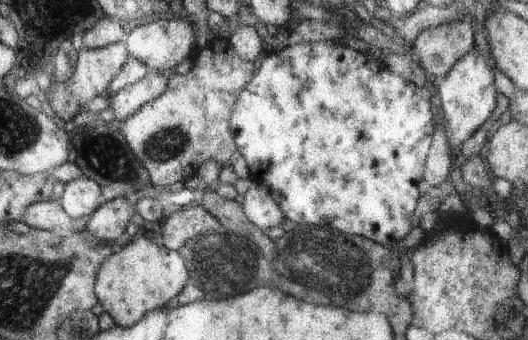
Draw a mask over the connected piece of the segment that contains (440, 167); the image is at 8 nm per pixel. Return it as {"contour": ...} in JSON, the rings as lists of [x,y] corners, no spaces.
{"contour":[[[444,124],[436,125],[432,136],[431,146],[426,158],[425,171],[422,181],[431,185],[438,186],[444,184],[449,179],[452,168],[450,146],[446,128]]]}

